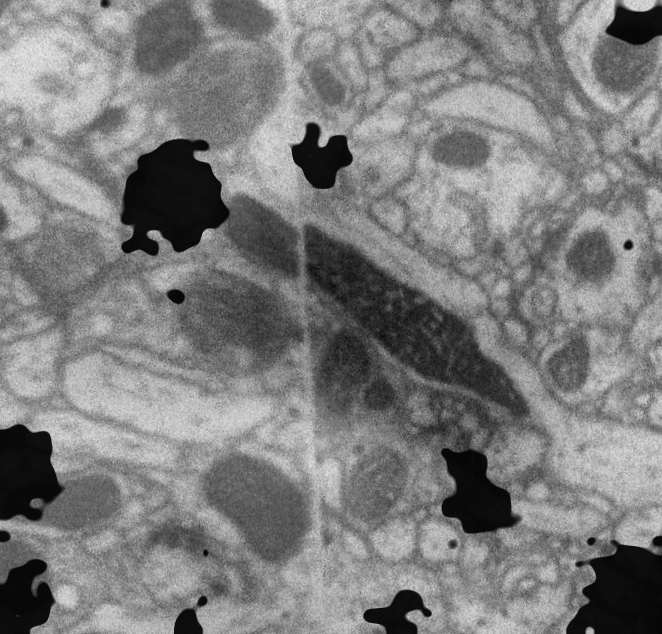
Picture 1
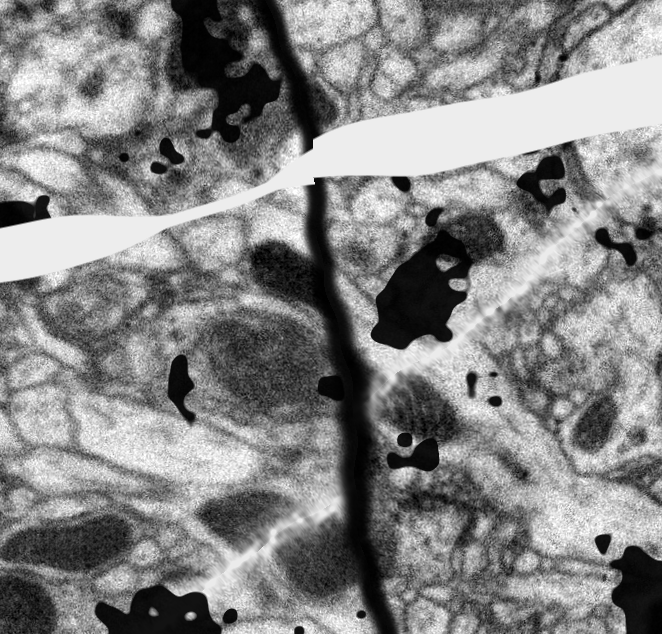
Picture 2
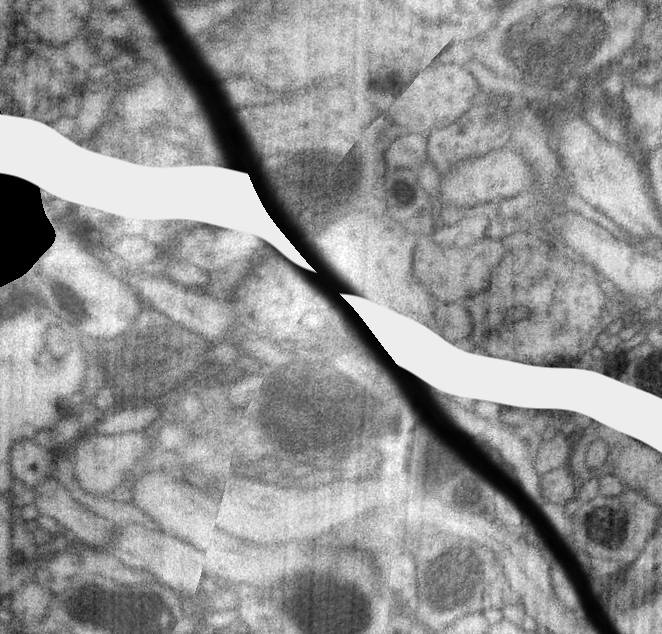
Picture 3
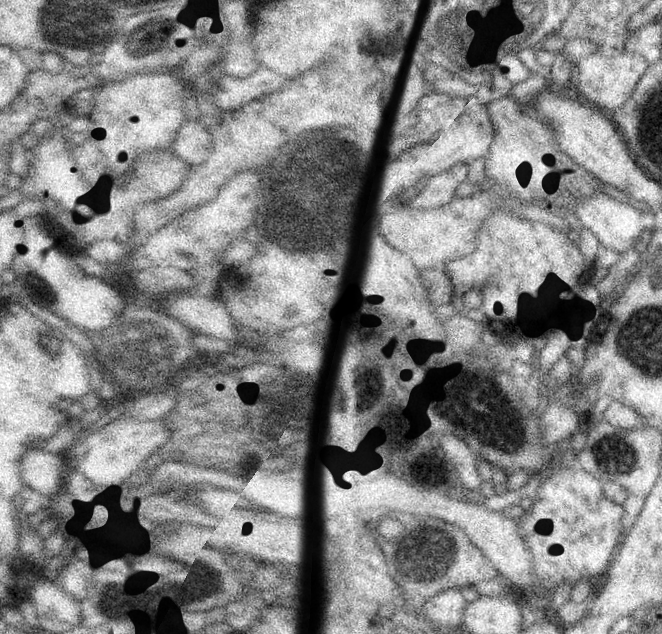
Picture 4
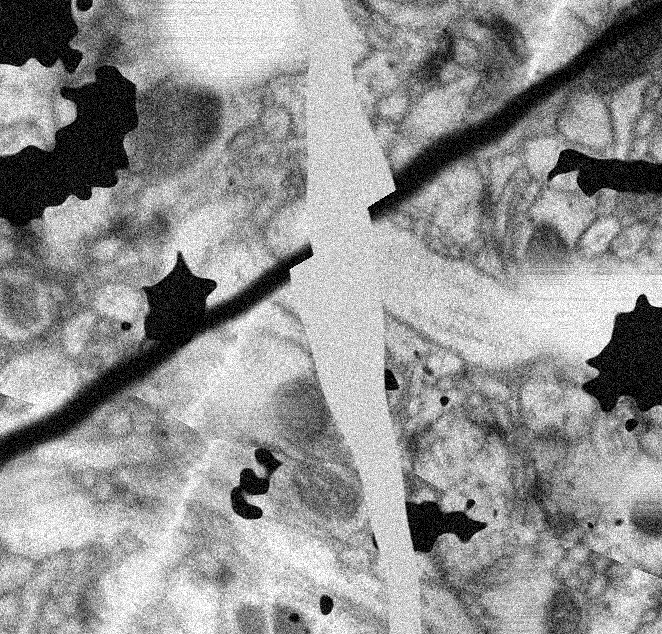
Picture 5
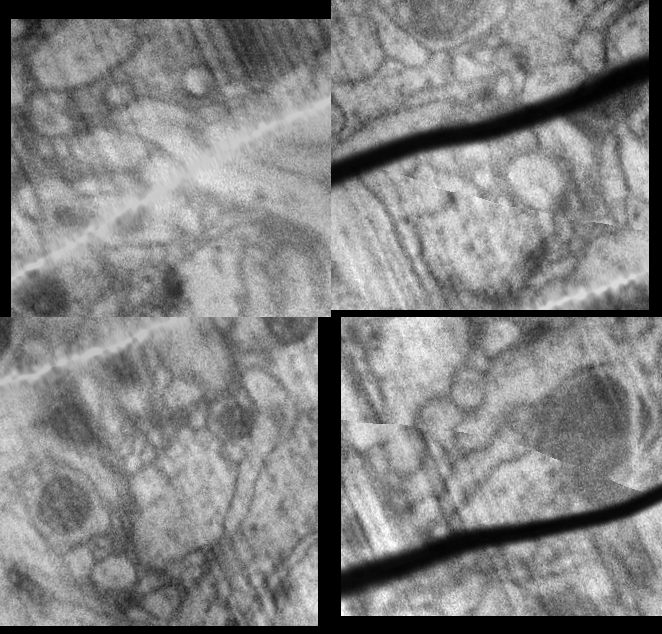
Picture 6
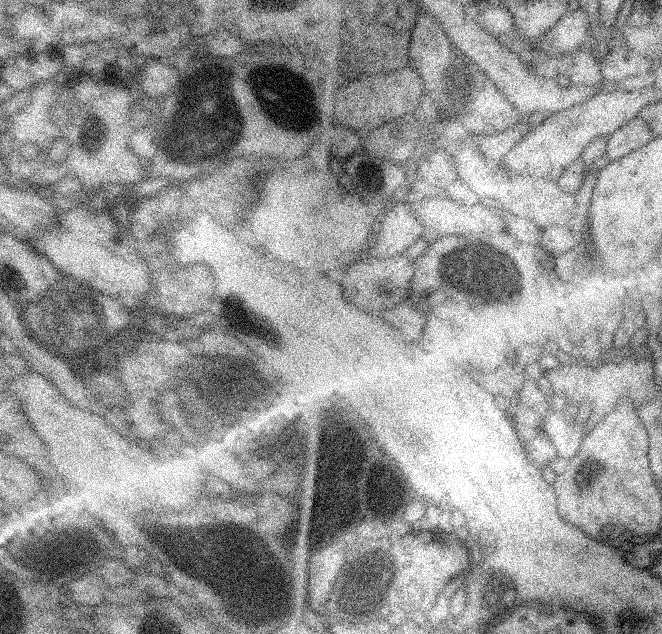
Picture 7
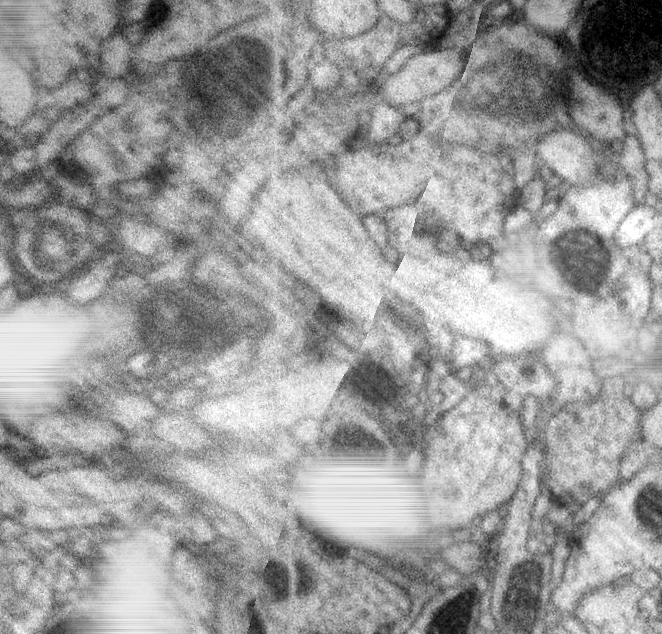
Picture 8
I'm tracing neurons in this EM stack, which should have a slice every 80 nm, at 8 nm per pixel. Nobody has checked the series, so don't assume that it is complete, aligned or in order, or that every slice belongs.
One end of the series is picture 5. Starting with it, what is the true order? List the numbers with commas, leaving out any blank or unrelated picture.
5, 8, 6, 4, 3, 1, 2, 7

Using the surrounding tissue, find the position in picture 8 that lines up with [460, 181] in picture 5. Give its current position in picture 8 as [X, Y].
[483, 186]

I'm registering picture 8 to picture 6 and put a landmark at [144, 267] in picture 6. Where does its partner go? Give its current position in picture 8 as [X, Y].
[68, 549]

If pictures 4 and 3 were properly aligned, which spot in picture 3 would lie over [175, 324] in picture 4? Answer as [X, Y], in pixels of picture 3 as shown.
[189, 331]

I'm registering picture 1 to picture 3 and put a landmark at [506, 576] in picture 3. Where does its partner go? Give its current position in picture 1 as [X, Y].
[429, 475]

